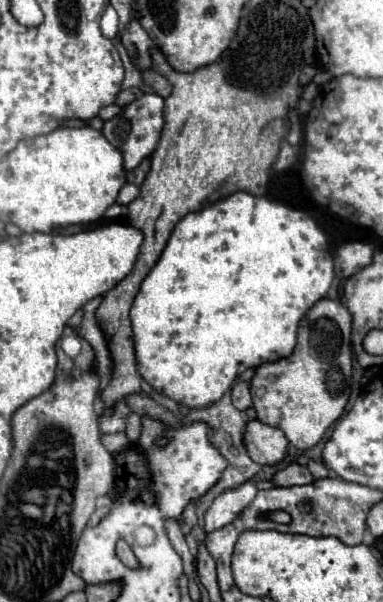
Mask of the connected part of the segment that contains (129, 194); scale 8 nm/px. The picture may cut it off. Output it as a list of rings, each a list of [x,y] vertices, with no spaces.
[[[126,183],[120,190],[120,194],[118,194],[118,200],[116,200],[116,202],[118,202],[120,206],[126,206],[126,204],[130,204],[138,194],[140,194],[139,186]]]

